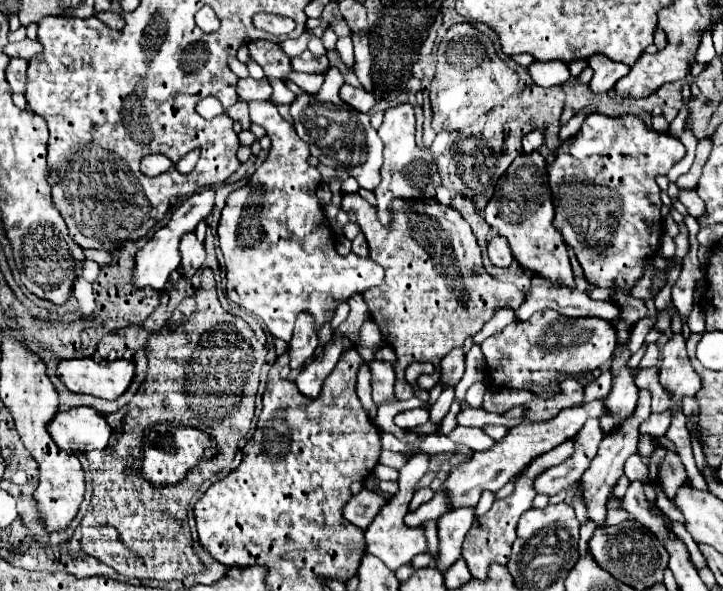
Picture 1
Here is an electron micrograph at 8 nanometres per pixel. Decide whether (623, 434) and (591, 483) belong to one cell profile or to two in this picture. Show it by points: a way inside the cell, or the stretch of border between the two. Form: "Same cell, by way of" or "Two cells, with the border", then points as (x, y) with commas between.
Same cell, by way of (608, 459)

